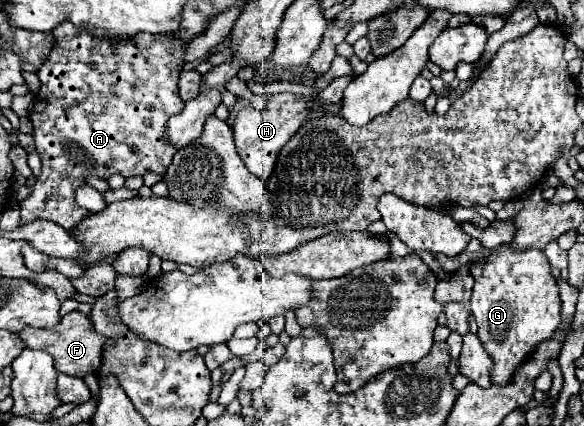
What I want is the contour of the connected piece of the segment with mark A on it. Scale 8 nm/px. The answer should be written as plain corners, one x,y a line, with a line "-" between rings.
63,21
63,25
55,27
53,29
55,37
57,37
57,43
55,43
55,49
51,49
51,55
47,59
47,63
43,63
43,67
37,71
37,77
41,81
41,89
37,93
37,99
35,99
35,105
33,105
33,111
31,111
31,123
33,123
33,137
35,137
35,147
37,147
37,153
41,155
41,163
43,163
43,173
41,177
37,179
37,183
33,185
33,193
21,203
21,223
29,223
29,221
35,221
35,219
47,219
47,221
53,221
57,225
61,225
63,229
71,231
75,229
75,225
87,217
87,209
79,207
75,203
75,189
79,185
85,183
85,175
95,175
95,177
101,177
101,179
107,179
111,177
113,173
119,173
123,177
143,177
143,173
159,173
163,175
167,171
167,165
171,163
173,159
173,153
177,151
173,145
167,143
165,139
165,133
167,133
167,121
171,115
177,115
185,103
179,99
177,95
177,79
179,79
179,73
181,73
181,67
183,67
183,53
185,53
185,45
181,41
171,41
169,37
163,37
163,35
155,35
151,37
149,41
143,37
147,37
149,33
145,35
139,35
139,37
133,37
131,41
121,41
121,43
115,43
115,41
103,41
99,37
93,37
85,27
75,27
71,21

